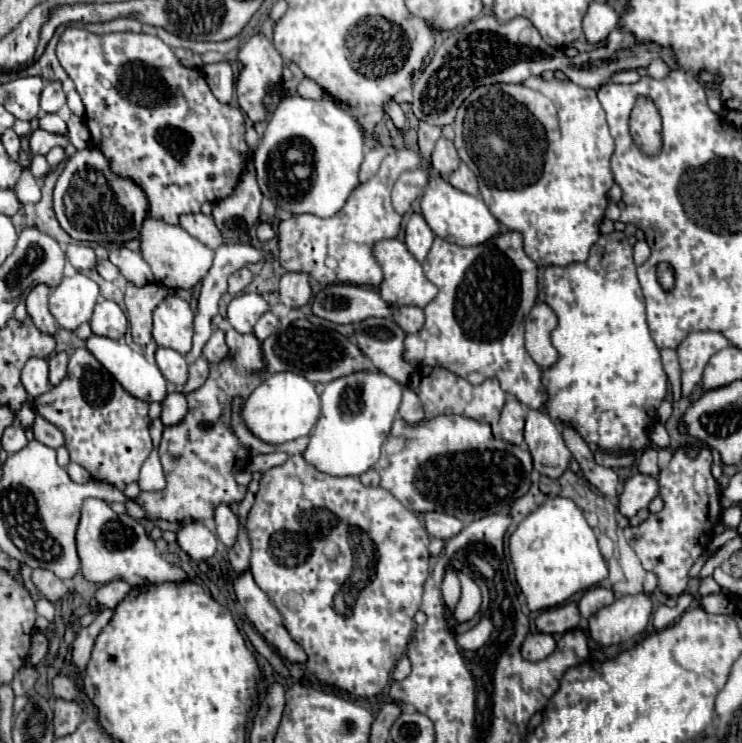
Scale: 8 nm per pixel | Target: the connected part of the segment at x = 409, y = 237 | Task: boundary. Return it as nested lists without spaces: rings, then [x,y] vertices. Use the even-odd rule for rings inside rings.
[[[412,212],[408,216],[408,222],[406,222],[406,228],[404,228],[404,242],[408,246],[408,250],[412,252],[412,256],[418,260],[418,262],[424,262],[424,258],[428,256],[432,244],[434,244],[434,232],[430,230],[430,226],[426,224],[424,216],[422,214],[416,214]]]

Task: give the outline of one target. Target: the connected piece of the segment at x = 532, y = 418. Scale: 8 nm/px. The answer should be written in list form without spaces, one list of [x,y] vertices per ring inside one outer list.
[[[528,410],[524,440],[534,460],[534,468],[548,476],[560,478],[570,462],[570,450],[566,448],[558,426],[542,410]]]

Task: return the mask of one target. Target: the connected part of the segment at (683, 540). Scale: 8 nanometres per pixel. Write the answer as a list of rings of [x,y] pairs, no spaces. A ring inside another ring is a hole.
[[[684,442],[676,448],[670,464],[660,470],[660,496],[664,498],[664,508],[656,514],[650,514],[642,524],[628,526],[624,530],[626,542],[632,546],[640,558],[644,570],[656,574],[658,588],[666,596],[678,598],[688,586],[688,570],[694,560],[704,552],[706,542],[710,540],[716,522],[722,514],[720,504],[720,484],[710,472],[712,452],[706,446],[696,446]],[[696,448],[698,454],[690,456],[688,450]]]

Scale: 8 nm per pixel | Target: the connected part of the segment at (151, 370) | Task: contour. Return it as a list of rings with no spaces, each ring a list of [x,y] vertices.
[[[90,336],[86,340],[86,348],[96,356],[96,360],[116,378],[132,396],[144,400],[144,402],[162,402],[166,398],[166,378],[162,376],[160,368],[156,364],[150,364],[140,352],[134,352],[120,340],[110,340],[102,336]]]

